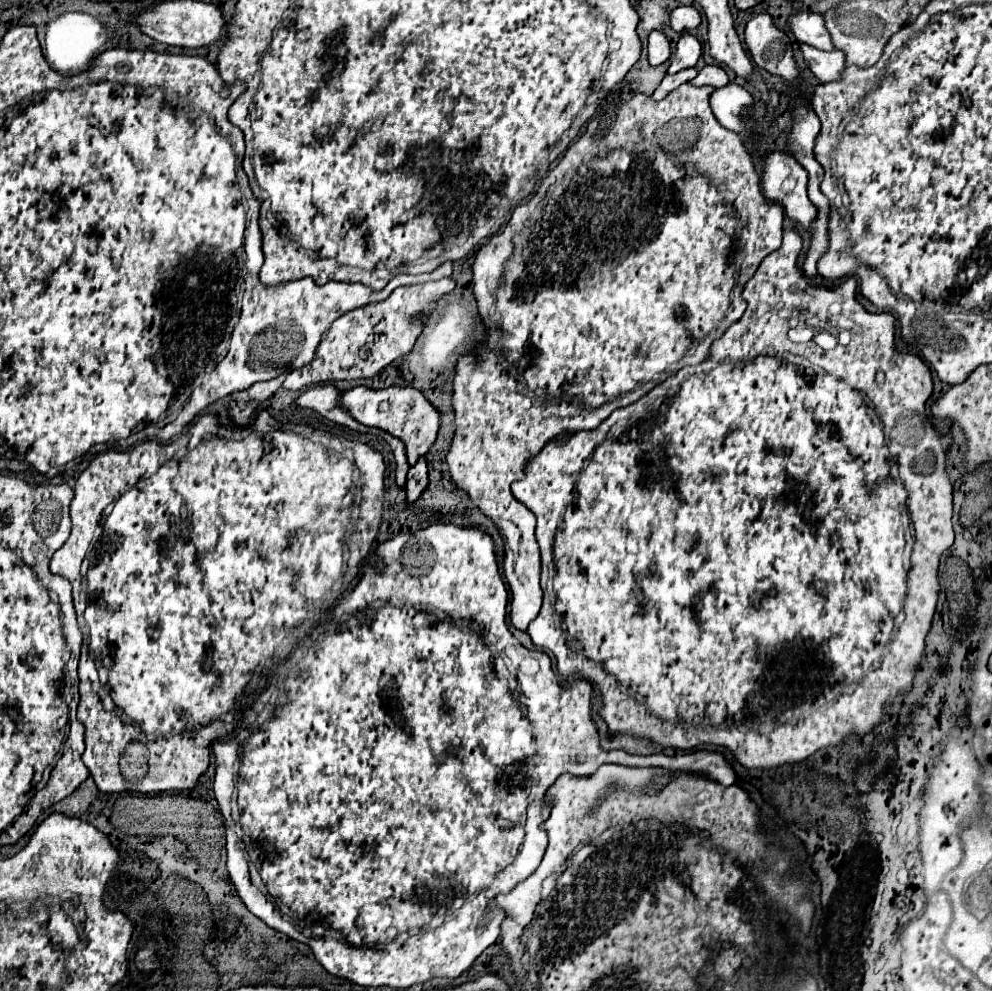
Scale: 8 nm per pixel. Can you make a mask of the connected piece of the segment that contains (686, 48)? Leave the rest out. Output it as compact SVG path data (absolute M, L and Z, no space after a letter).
M684 33L684 35L678 39L676 49L674 49L672 57L670 57L668 73L674 75L674 73L678 73L678 71L682 71L682 69L694 67L696 61L700 59L700 55L702 55L702 45L700 45L700 41L698 41L694 35Z

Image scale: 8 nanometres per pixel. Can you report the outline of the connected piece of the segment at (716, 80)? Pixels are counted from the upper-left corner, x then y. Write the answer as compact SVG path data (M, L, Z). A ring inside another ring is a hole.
M706 65L702 71L698 71L698 75L690 83L696 87L702 87L702 81L706 81L706 85L710 85L714 89L720 89L730 83L726 71L722 67L712 67L712 65Z

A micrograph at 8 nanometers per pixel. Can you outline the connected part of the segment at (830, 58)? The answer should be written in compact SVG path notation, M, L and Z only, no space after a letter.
M800 45L802 53L804 53L804 61L808 65L808 69L814 73L816 79L820 81L838 81L840 73L844 71L846 63L844 63L844 53L842 51L820 51L814 49L810 45Z

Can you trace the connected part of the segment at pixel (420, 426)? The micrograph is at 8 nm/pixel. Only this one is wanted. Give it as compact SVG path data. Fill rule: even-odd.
M354 387L342 395L342 407L354 415L354 419L366 427L378 427L406 445L406 459L410 467L430 451L440 427L440 413L428 403L428 399L414 387L388 387L372 391L366 387Z

